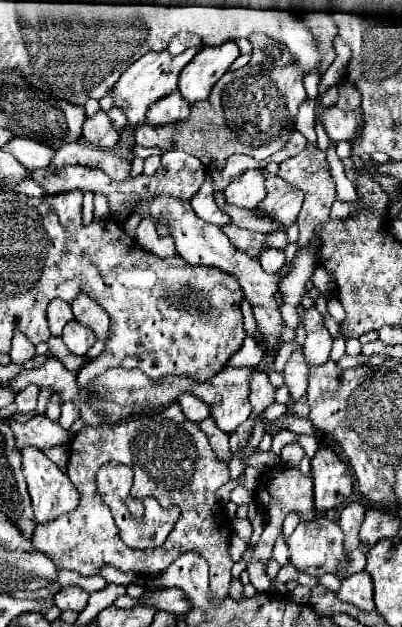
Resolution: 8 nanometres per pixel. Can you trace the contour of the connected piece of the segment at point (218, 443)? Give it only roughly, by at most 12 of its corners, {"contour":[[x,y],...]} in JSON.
{"contour":[[212,417],[200,423],[214,453],[230,463],[228,433],[220,431]]}

